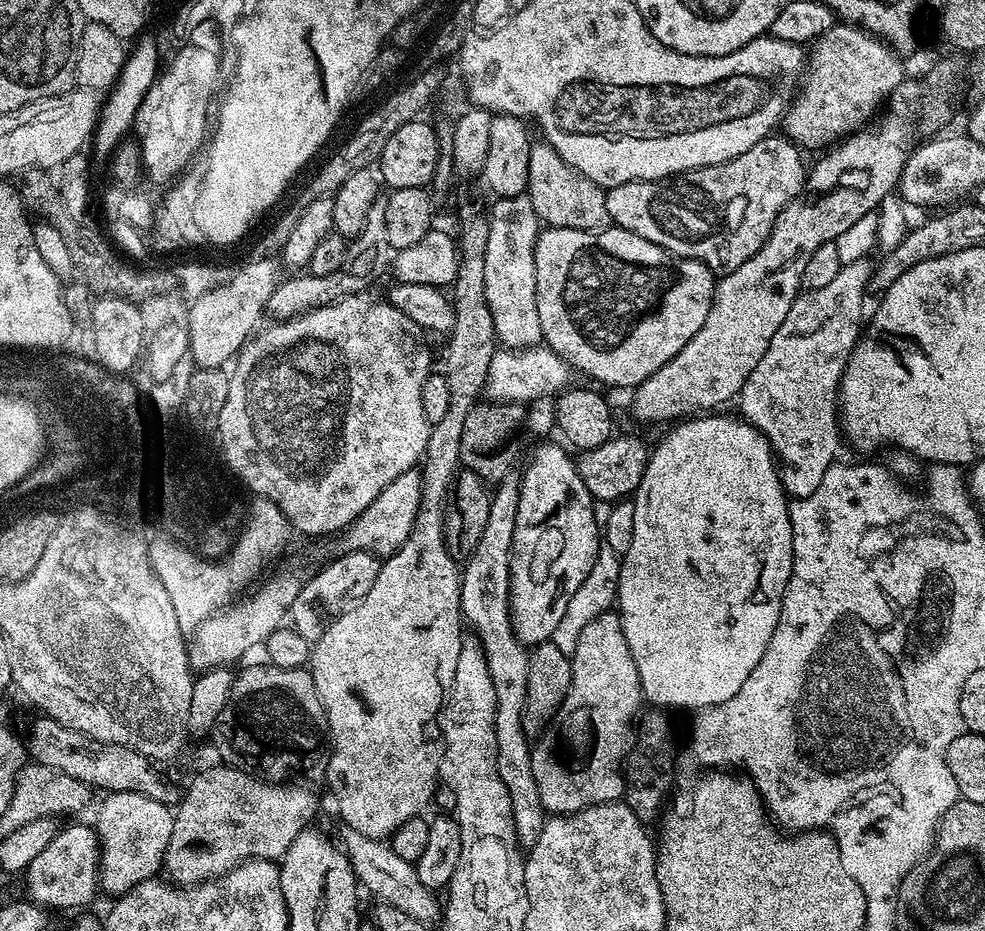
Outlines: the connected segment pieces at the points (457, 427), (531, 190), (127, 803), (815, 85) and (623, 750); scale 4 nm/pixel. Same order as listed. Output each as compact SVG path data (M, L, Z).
M464 204L460 208L460 236L458 235L458 251L460 254L460 265L456 275L456 283L450 288L450 301L453 312L453 326L447 333L448 339L448 357L442 365L446 373L446 383L450 385L450 410L446 410L442 422L431 425L428 433L428 445L422 457L422 471L420 472L420 481L422 482L422 498L418 506L416 521L412 527L412 533L406 542L396 553L387 557L381 563L378 570L378 578L374 578L374 586L370 586L370 594L362 598L353 608L347 608L340 613L335 620L329 624L328 629L322 634L322 638L315 641L314 647L310 652L310 671L314 678L314 686L318 690L318 698L324 707L324 713L328 716L328 736L330 737L330 755L328 757L328 771L326 773L326 784L332 787L332 792L336 795L336 804L340 807L341 821L345 825L358 830L367 838L374 840L387 841L410 818L421 815L425 810L424 807L433 803L433 796L438 787L438 777L440 775L440 759L444 756L444 742L440 731L440 717L444 710L444 701L446 699L446 690L451 689L454 682L454 670L458 666L462 639L460 640L460 624L462 626L462 615L460 611L460 587L461 587L461 569L458 562L448 552L448 547L444 541L444 499L448 496L448 488L452 485L452 477L456 475L461 467L460 463L460 439L462 438L462 426L466 426L466 418L470 414L472 405L481 399L484 392L484 383L490 370L490 362L494 354L498 351L498 341L496 331L494 330L494 318L488 309L486 302L486 282L484 281L484 271L486 270L486 238L488 237L488 216L480 213L480 208L476 204Z
M540 138L530 146L530 170L526 195L534 206L536 217L550 228L569 228L583 232L601 232L612 224L610 210L606 210L606 191L574 170Z
M114 792L103 798L105 800L101 802L94 821L96 836L100 840L98 888L101 893L109 892L112 898L119 898L161 871L166 846L174 830L174 812L167 804L133 792Z
M837 22L830 31L811 45L807 53L806 67L799 81L798 91L791 97L784 114L783 135L804 150L835 145L841 138L859 129L872 110L883 100L885 103L896 91L896 87L905 83L905 80L903 59L880 37L865 32L855 24Z
M619 611L600 613L592 622L587 623L578 637L578 646L572 651L571 662L572 681L564 703L554 719L556 724L560 723L564 727L564 733L556 744L556 753L553 756L544 756L541 760L540 757L533 759L533 776L538 794L541 795L541 805L545 813L555 814L557 817L571 816L573 812L580 812L583 808L595 804L610 804L623 797L626 781L621 765L627 761L632 750L634 723L641 711L640 704L642 705L638 666L634 666Z

